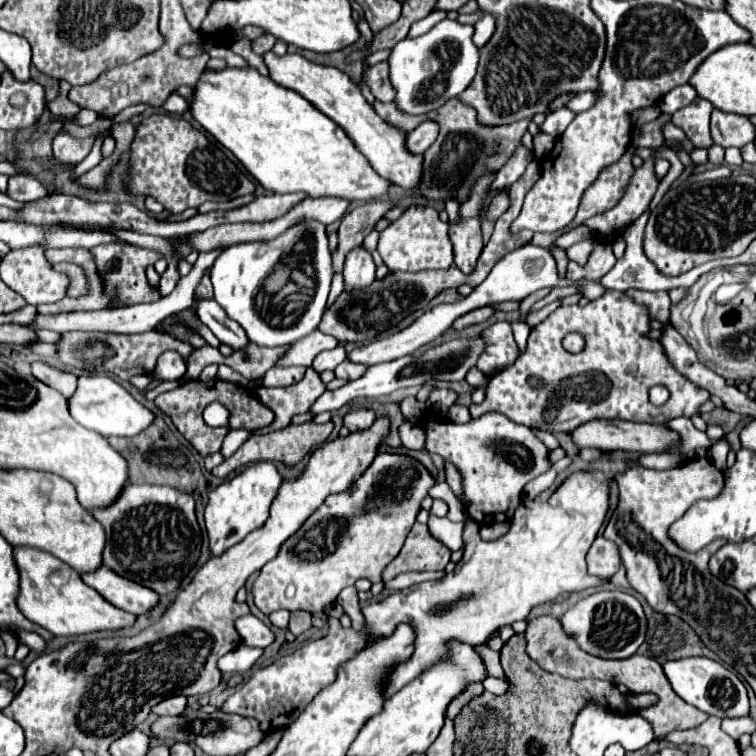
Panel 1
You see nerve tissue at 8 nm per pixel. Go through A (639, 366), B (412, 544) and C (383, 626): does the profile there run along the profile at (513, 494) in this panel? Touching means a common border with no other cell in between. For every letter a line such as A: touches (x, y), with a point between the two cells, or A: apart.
A: touches (504, 416)
B: apart
C: touches (516, 509)

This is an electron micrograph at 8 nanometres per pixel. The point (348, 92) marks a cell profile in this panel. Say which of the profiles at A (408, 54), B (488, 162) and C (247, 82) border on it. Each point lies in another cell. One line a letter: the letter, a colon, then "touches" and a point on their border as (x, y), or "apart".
A: apart
B: touches (388, 121)
C: touches (336, 124)

